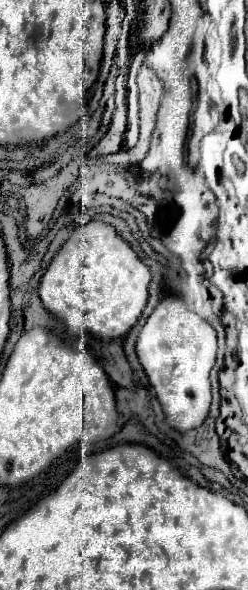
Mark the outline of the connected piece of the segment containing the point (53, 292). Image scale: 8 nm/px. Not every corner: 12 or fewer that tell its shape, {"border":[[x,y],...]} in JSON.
{"border":[[79,225],[41,277],[70,335],[127,335],[151,269],[113,225]]}

